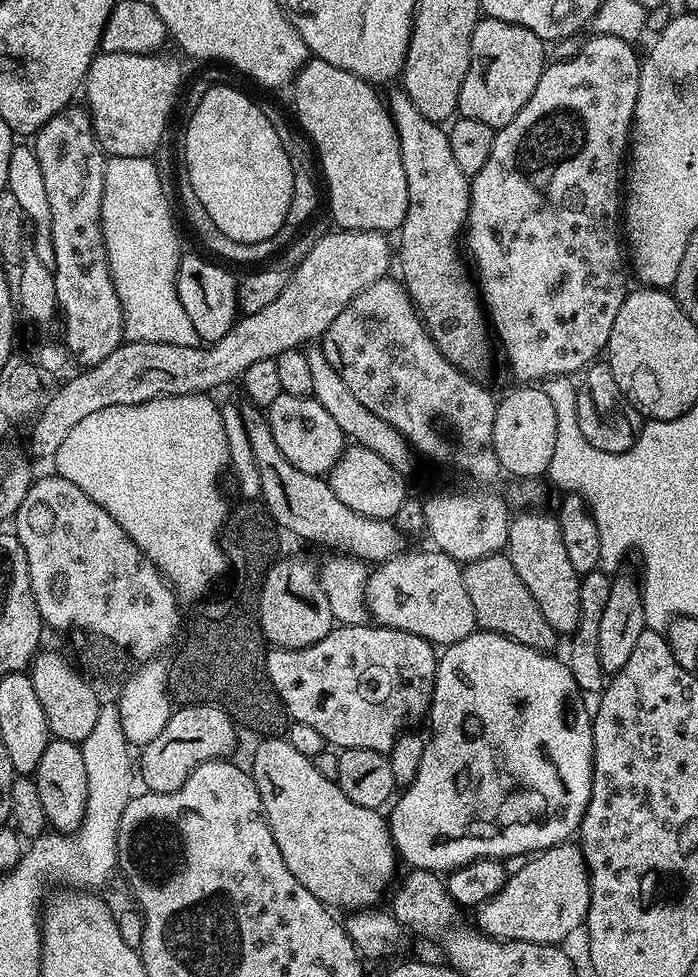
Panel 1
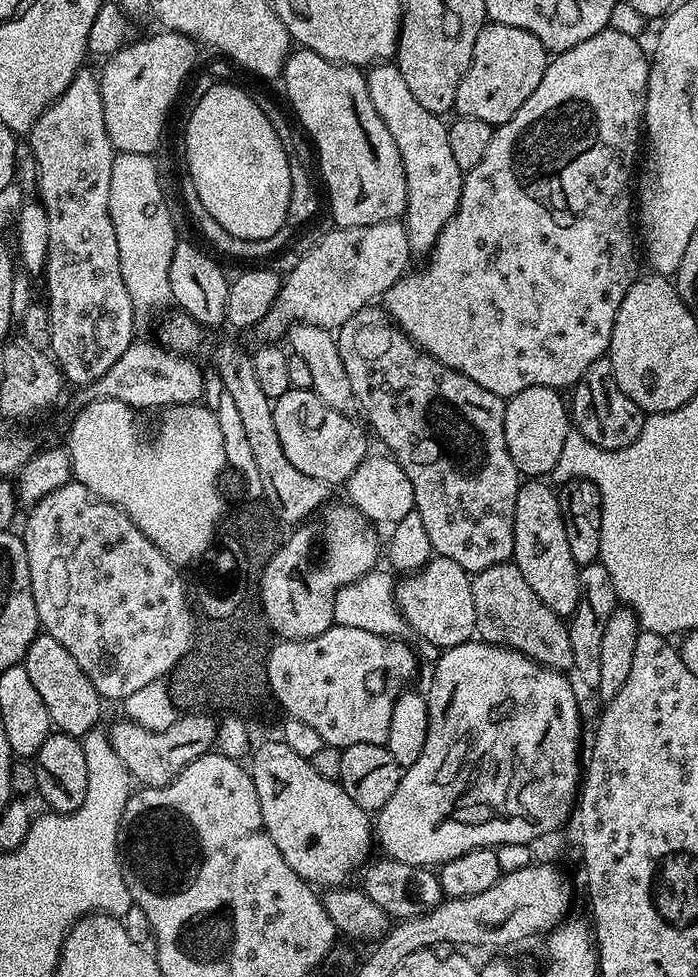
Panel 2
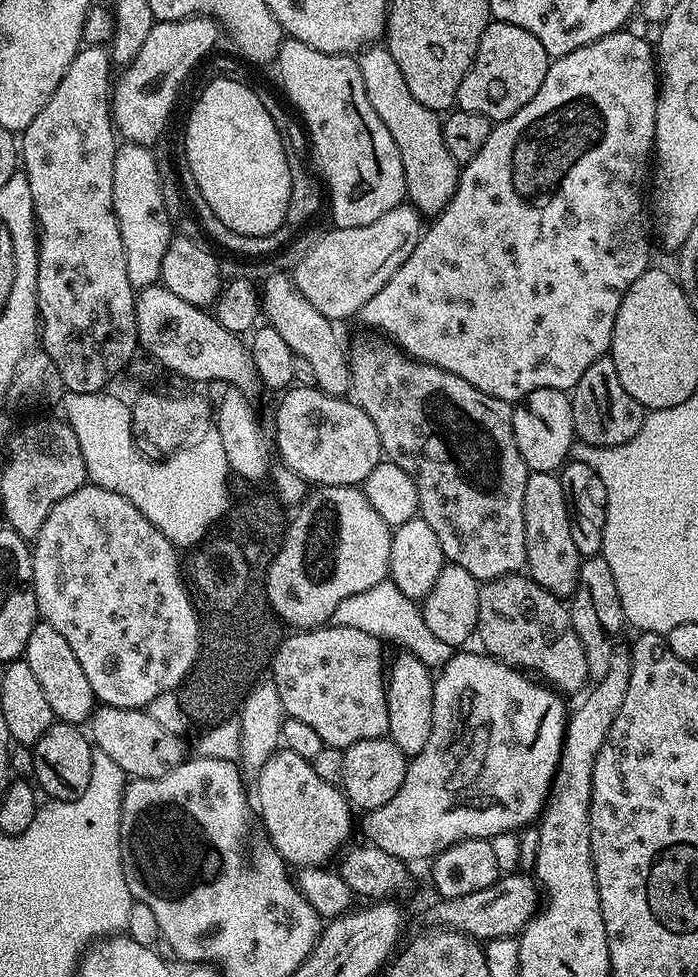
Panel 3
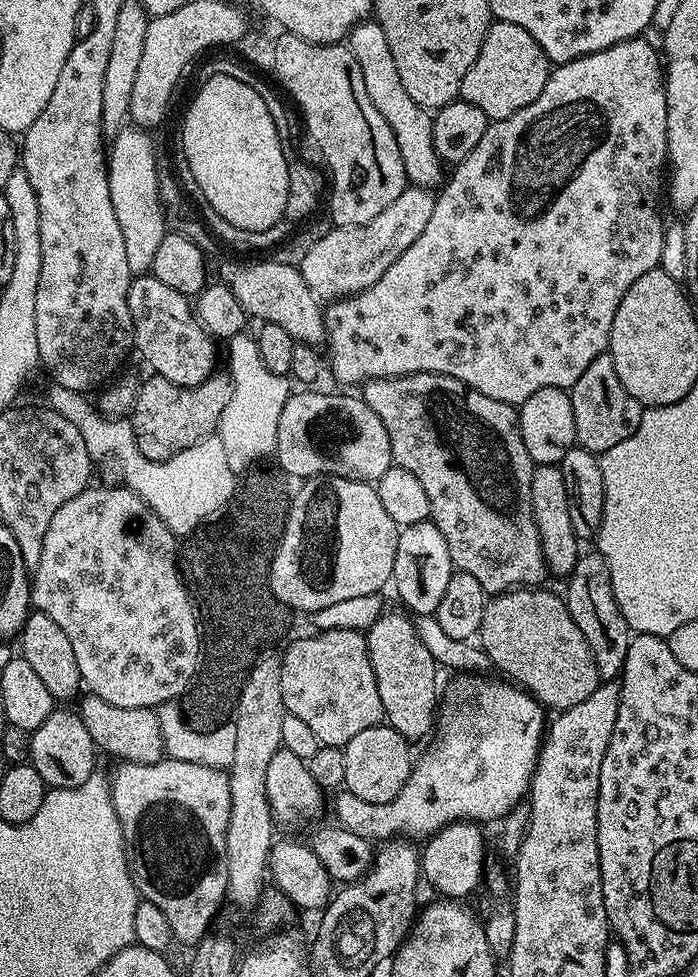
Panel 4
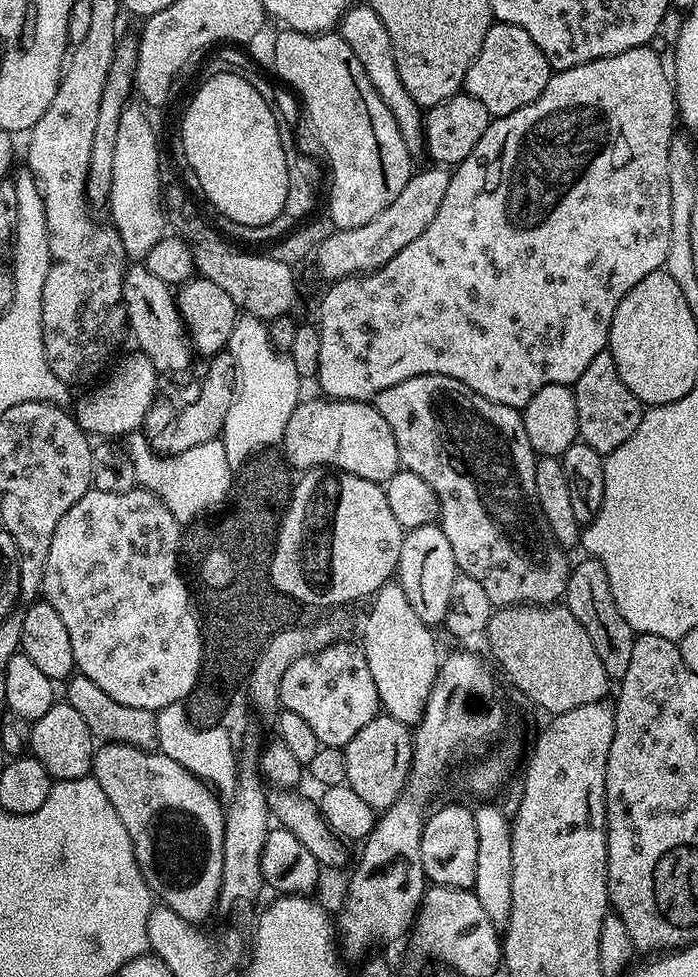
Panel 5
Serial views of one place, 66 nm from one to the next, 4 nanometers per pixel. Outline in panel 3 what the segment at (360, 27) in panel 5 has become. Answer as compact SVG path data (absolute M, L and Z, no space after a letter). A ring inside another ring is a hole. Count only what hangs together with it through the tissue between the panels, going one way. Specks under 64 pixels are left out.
M387 46L363 49L358 63L362 70L362 86L366 86L366 98L370 98L374 114L382 118L386 130L390 130L390 138L394 138L394 146L398 146L398 154L402 154L402 170L408 187L407 203L421 217L434 218L450 202L460 181L461 170L461 165L450 158L450 150L446 150L446 144L442 142L441 117L410 94L410 86L406 86L406 78L402 78L402 70L398 70L398 62L394 62L394 54L390 54Z

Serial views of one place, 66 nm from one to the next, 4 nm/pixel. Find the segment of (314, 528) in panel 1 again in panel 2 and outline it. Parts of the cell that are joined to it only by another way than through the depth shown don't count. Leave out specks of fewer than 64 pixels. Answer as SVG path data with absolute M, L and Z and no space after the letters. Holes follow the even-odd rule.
M224 344L212 356L212 364L224 383L223 391L234 398L234 406L238 406L242 426L246 430L246 439L250 441L250 451L254 453L254 466L258 466L258 479L262 481L261 496L271 501L273 514L285 525L299 526L305 520L317 515L322 506L329 503L330 485L318 478L310 478L310 474L302 474L302 470L294 470L282 451L282 442L278 442L278 430L274 430L273 401L262 394L258 387L258 378L254 375L251 355L243 352L236 344Z

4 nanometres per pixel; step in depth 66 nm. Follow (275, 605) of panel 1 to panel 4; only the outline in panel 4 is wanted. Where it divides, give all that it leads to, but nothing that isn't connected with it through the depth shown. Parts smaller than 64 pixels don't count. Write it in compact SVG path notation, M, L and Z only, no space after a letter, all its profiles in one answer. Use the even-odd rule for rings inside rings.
M313 476L291 497L288 506L288 520L280 535L273 584L276 599L287 609L302 610L311 614L334 602L346 598L362 598L362 594L377 595L379 588L389 587L394 570L394 556L401 529L386 514L375 487L362 480L351 480L341 476Z

